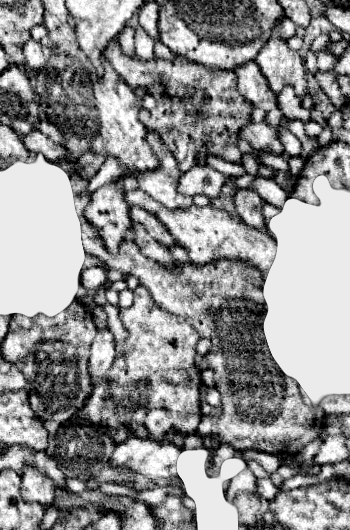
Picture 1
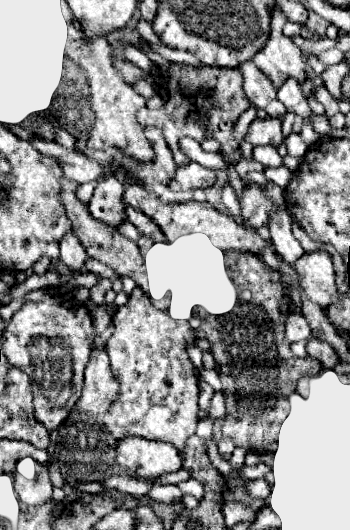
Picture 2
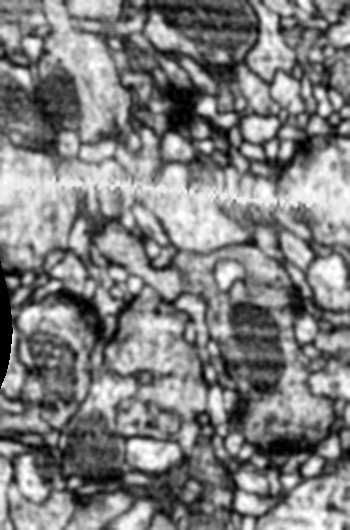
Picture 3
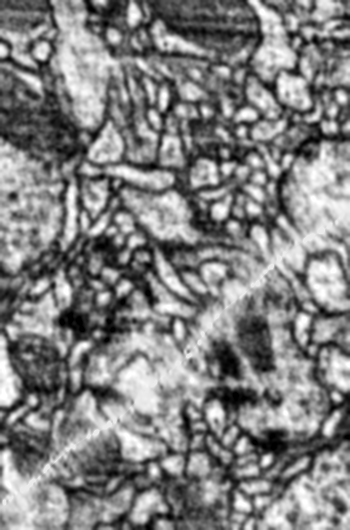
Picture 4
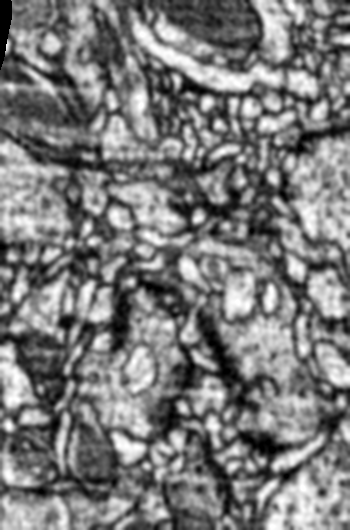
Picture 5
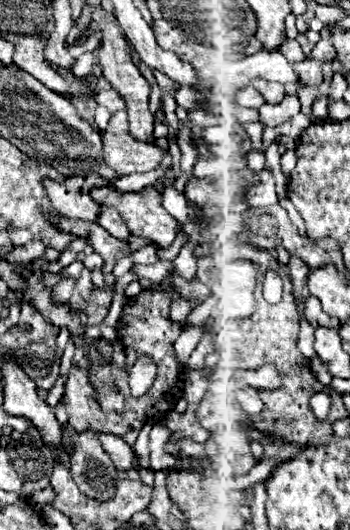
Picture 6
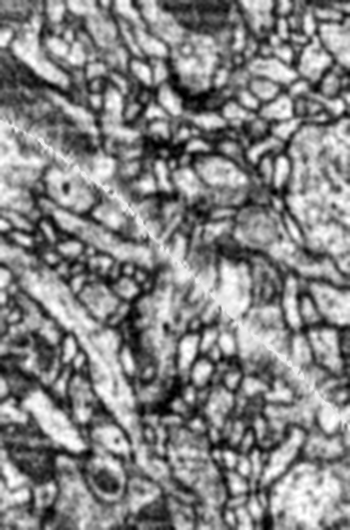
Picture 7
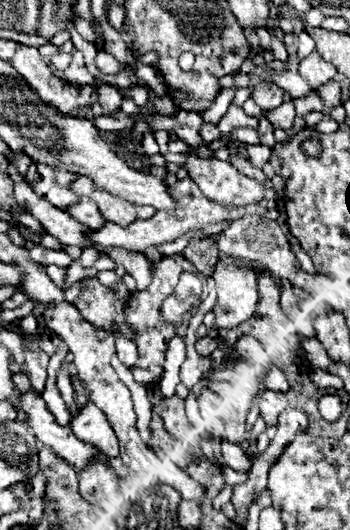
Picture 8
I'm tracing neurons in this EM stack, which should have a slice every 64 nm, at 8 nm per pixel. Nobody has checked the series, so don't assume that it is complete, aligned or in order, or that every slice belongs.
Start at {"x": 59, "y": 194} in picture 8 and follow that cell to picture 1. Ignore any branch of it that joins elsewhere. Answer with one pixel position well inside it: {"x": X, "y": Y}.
{"x": 109, "y": 211}

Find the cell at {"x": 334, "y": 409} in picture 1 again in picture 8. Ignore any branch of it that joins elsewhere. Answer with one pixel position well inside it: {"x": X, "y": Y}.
{"x": 331, "y": 330}

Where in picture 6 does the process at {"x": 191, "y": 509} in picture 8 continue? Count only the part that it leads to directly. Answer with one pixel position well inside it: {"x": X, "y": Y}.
{"x": 171, "y": 519}

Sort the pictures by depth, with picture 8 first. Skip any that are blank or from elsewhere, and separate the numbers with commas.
8, 7, 6, 5, 4, 3, 2, 1

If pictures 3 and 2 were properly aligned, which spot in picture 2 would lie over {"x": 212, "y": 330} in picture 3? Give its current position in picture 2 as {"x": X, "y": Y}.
{"x": 204, "y": 330}

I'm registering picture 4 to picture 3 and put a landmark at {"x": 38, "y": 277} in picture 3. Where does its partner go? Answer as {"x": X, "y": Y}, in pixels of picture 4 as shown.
{"x": 26, "y": 281}

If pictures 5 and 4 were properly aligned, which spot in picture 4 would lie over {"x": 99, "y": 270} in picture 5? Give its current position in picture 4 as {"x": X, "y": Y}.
{"x": 95, "y": 274}

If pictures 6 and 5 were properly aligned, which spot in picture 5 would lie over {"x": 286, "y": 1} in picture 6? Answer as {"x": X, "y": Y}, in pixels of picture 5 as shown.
{"x": 286, "y": 8}

